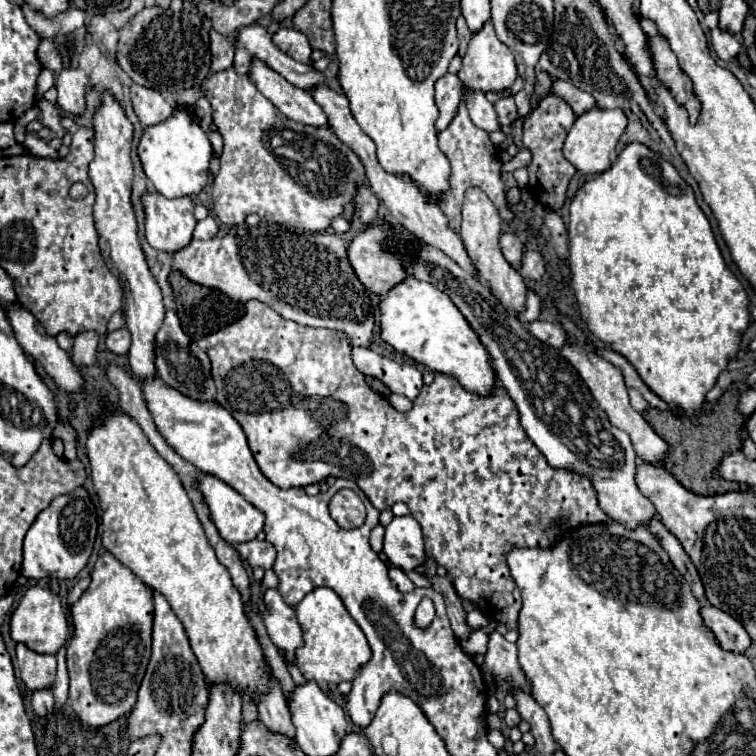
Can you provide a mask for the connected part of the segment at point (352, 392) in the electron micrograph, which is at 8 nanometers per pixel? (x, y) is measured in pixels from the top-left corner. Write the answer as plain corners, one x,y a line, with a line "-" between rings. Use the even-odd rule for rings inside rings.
248,300
244,304
244,308
246,308
246,314
238,322
222,328
222,330
218,330
218,332
214,332
210,336
204,336
202,340
198,340
198,346
208,354
210,362
212,362
212,378
214,378
216,388
218,388
218,398
216,400
226,410
228,410
228,404
230,404
230,412
238,420
242,430
246,432
250,450
252,450
252,454
254,454
262,474
272,484
276,484
280,488
306,486
306,484
322,482
328,476
348,478
348,480
354,480
362,488
362,492
368,496
368,500
378,510
388,510
392,504
404,502
410,508
412,516
422,526
426,554
434,556
434,560
448,570
448,576
452,580
458,596
474,602
480,608
480,612
484,616
488,616
490,620
502,622
508,630
516,630
518,628
518,612
522,608
522,600
520,600
520,590
518,590
516,582
510,576
506,554
510,550
514,550
514,548
544,548
544,550
550,550
554,544
560,542
560,538
568,530
580,528
584,524
602,524
602,522
606,522
608,516
598,506
598,496
596,496
596,490
594,490
590,478
586,478
582,474
576,474
576,472
570,472
570,470
556,470
556,468
552,468
548,464
548,460
542,456
542,452
536,448
536,444
526,436
526,430
520,424
520,416
518,416
516,404
512,402
512,398
508,396
508,392
502,386
498,386
498,390
492,396
484,398
484,396
466,392
452,376
438,374
436,380
430,386
422,388
422,392
414,400
414,408
410,412
398,412
398,410
394,410
390,406
388,400
384,400
378,392
374,392
364,382
364,376
352,364
352,358
350,358
352,346
350,346
350,338
346,334
342,334
338,330
328,330
328,328
300,326
300,324
296,324
292,320
282,318
278,312
274,312
268,304
264,304
260,300
-
312,396
314,398
332,398
340,406
304,406
304,400
310,404

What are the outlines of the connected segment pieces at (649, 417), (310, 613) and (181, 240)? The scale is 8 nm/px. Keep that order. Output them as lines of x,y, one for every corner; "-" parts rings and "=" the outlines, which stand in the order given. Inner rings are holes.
732,384
722,398
702,416
692,418
692,436
690,436
690,418
688,416
674,416
672,412
658,410
658,408
648,408
644,412
646,422
670,444
670,456
666,458
664,468
688,490
710,496
710,494
724,494
738,490
738,482
728,482
724,478
714,476
714,470
720,466
720,460
726,454
732,454
742,448
742,436
740,430
744,428
746,416
738,412
738,398
742,394
740,384
=
314,588
296,606
296,614
304,634
304,644
296,650
296,666
304,678
318,680
318,686
324,692
334,692
342,680
354,680
366,660
370,660
370,646
340,596
336,596
332,588
=
148,192
142,202
146,208
146,240
152,248
174,254
190,244
196,218
194,202
188,196
166,200
162,194

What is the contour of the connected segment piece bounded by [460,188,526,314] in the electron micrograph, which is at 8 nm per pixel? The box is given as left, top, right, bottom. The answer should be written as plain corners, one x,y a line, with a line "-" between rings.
468,188
464,196
464,204
462,204
462,228
460,228
464,248
474,268
478,270
480,280
484,280
490,286
490,290
500,300
500,304
506,310
520,314
524,312
524,306
526,306
526,292
524,292
526,286
524,286
524,278
520,276
520,272
514,270
502,256
502,250
498,246
500,230
502,230
502,218
498,210
494,208
494,204
490,202
490,198
480,188

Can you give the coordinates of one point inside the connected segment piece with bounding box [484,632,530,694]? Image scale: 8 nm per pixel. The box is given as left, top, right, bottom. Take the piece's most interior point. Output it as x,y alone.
501,659

